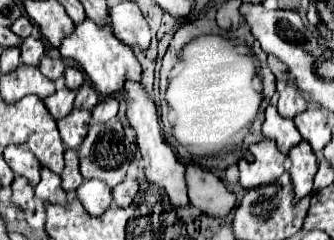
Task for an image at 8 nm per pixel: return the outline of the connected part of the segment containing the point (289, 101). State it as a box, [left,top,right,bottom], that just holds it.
[276,85,306,119]

